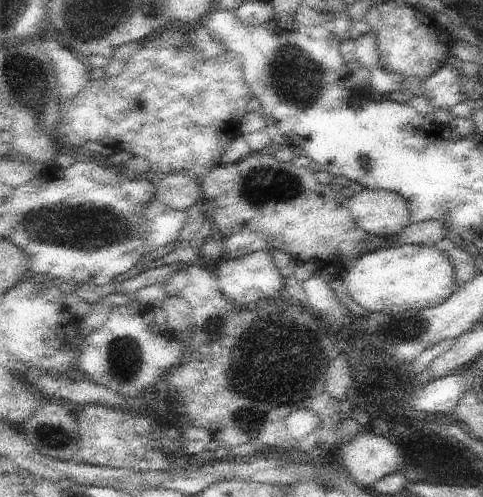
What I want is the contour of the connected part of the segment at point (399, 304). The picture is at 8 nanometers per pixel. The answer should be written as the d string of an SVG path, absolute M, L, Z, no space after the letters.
M406 244L382 247L361 256L344 276L344 287L352 300L370 312L397 313L425 310L444 303L456 286L454 262L437 245Z

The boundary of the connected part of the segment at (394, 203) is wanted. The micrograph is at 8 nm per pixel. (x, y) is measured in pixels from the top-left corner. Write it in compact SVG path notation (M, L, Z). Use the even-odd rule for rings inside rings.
M364 188L349 204L356 225L368 234L393 238L411 224L407 201L392 190Z

